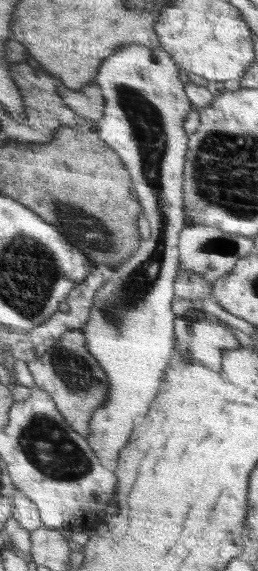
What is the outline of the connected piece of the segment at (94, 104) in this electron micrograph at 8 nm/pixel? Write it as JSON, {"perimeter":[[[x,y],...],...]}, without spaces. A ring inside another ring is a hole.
{"perimeter":[[[97,82],[84,87],[82,90],[74,90],[66,84],[60,85],[61,96],[66,104],[82,116],[101,121],[106,116],[106,96],[102,90],[102,85]]]}

